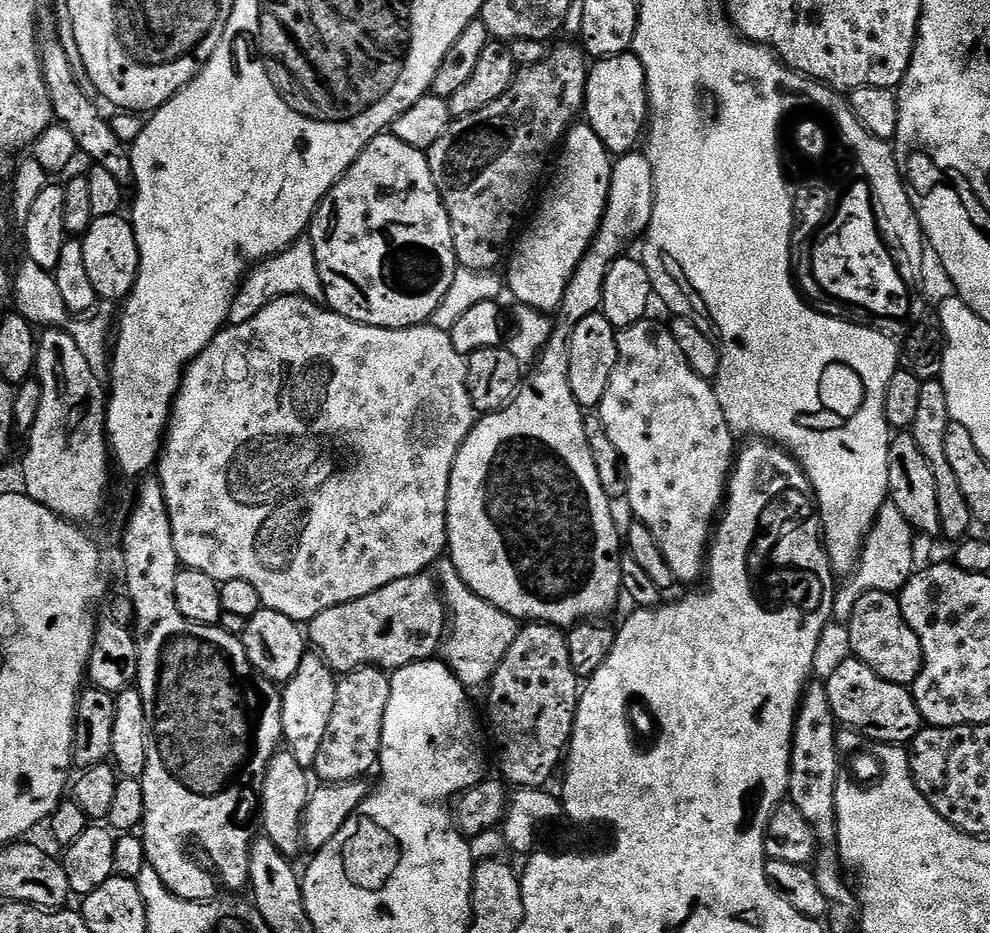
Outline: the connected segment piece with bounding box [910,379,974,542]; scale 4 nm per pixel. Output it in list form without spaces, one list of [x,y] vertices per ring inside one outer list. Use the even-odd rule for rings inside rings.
[[[939,379],[923,381],[922,394],[918,401],[918,415],[914,417],[910,431],[918,442],[918,450],[926,454],[930,470],[934,470],[940,531],[945,537],[948,535],[950,539],[956,540],[955,542],[960,542],[971,533],[968,531],[974,528],[974,521],[970,514],[970,506],[966,506],[966,498],[962,498],[962,490],[958,490],[958,478],[954,478],[954,470],[950,470],[950,462],[946,462],[946,445],[943,444],[942,438],[946,438],[948,421],[946,390],[943,384]]]

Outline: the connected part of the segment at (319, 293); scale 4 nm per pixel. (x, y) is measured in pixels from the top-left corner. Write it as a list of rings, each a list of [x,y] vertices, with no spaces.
[[[311,239],[295,240],[286,251],[264,260],[249,271],[248,275],[244,277],[240,289],[236,291],[236,297],[230,306],[228,324],[250,322],[250,318],[254,318],[254,314],[258,314],[258,310],[262,310],[267,304],[283,296],[305,296],[308,300],[317,302],[324,300],[324,287],[322,278],[318,274],[318,262],[314,258],[314,246]]]

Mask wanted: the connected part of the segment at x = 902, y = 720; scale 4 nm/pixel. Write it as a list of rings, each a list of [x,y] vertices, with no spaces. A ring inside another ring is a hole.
[[[847,658],[826,679],[828,701],[837,721],[844,724],[853,733],[861,732],[864,736],[876,740],[877,745],[898,744],[911,745],[912,739],[918,735],[922,727],[920,711],[911,691],[905,685],[886,682],[886,678],[878,678],[870,666],[860,660]]]

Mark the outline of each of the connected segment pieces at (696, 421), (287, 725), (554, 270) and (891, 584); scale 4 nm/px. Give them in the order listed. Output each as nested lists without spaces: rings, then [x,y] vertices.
[[[645,318],[616,333],[618,362],[610,374],[610,386],[598,405],[598,415],[610,442],[624,461],[628,481],[626,501],[639,523],[650,530],[670,566],[673,581],[692,584],[706,572],[706,553],[718,513],[726,499],[728,477],[734,467],[738,440],[718,406],[715,387],[705,377],[690,370],[682,346],[674,342],[667,323]]]
[[[305,654],[298,674],[283,685],[282,730],[283,743],[290,754],[294,754],[298,766],[306,770],[315,765],[318,758],[318,746],[322,746],[322,737],[326,735],[326,726],[330,726],[330,714],[334,714],[336,701],[336,682],[338,676],[331,666],[319,654]]]
[[[577,122],[568,129],[562,143],[558,148],[560,161],[556,164],[556,177],[532,220],[532,225],[524,232],[520,241],[515,241],[511,249],[512,257],[508,260],[508,280],[506,276],[506,288],[512,291],[513,301],[516,304],[525,304],[539,312],[555,313],[560,307],[562,298],[566,294],[566,286],[582,258],[592,245],[592,239],[596,237],[596,231],[600,229],[600,223],[606,210],[606,202],[610,194],[610,182],[612,181],[613,157],[602,146],[598,134],[587,122]]]
[[[885,502],[880,507],[880,512],[864,540],[860,551],[860,560],[857,561],[854,571],[848,580],[836,589],[836,597],[832,603],[832,620],[847,625],[850,614],[854,610],[854,602],[857,596],[863,592],[891,592],[899,593],[901,588],[908,584],[908,580],[914,575],[912,563],[916,560],[916,548],[912,545],[914,530],[906,518],[902,518],[902,510],[891,502]]]

